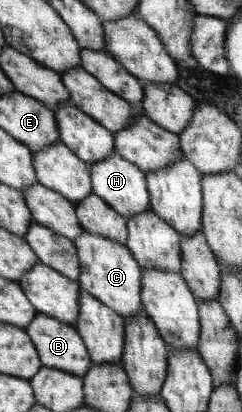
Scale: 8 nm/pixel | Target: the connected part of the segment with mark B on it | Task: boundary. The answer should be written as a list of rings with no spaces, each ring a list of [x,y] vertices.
[[[35,312],[32,321],[24,330],[34,344],[42,366],[68,372],[76,377],[82,377],[92,366],[85,345],[73,326],[66,325],[52,319],[52,317]]]

